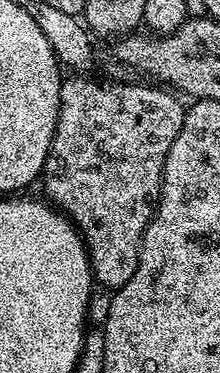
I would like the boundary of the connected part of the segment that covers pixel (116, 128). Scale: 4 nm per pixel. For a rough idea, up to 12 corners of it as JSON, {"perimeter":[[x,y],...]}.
{"perimeter":[[64,78],[41,176],[98,286],[137,273],[181,133],[159,85]]}

